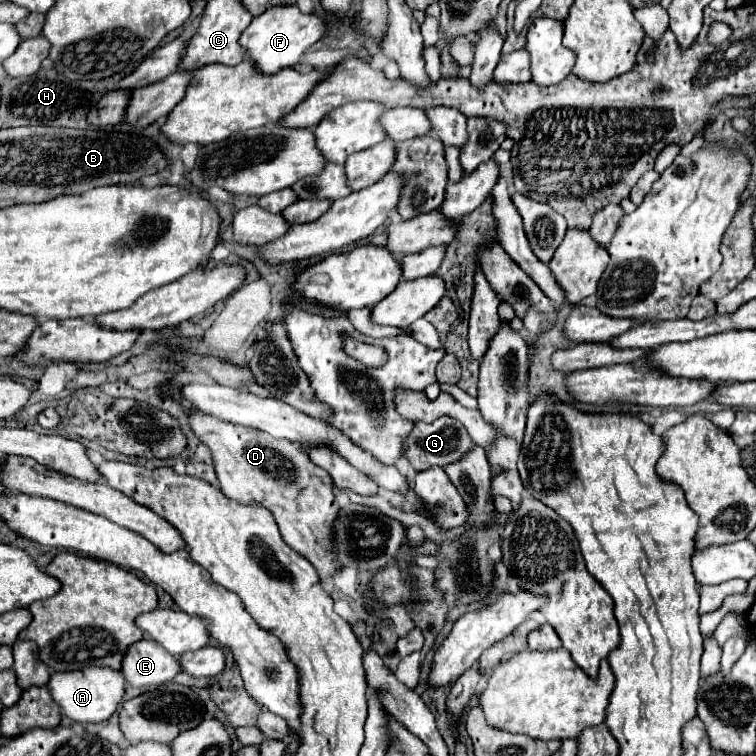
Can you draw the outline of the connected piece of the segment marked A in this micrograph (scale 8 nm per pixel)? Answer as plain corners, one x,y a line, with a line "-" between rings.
85,667
77,671
51,673
47,685
51,699
61,707
61,715
75,723
99,723
109,719
125,693
125,679
115,669
103,667

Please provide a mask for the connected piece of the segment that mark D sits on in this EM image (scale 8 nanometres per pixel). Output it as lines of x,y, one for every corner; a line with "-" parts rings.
163,381
159,391
185,407
191,431
211,451
221,491
229,499
237,499
241,503
257,501
269,507
283,541
301,553
317,569
319,577
333,575
337,571
337,561
333,561
333,553
329,551
329,541
325,541
325,537
329,537
329,521
337,515
339,505
333,497
333,481
329,473
309,459
307,449
291,441
277,441
259,429
205,415
199,409
193,409
193,405
183,399
181,387
175,387
171,381

